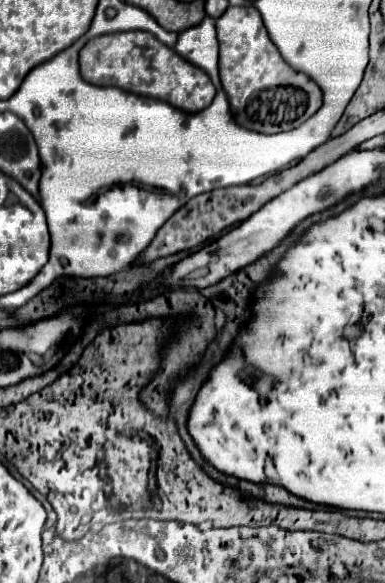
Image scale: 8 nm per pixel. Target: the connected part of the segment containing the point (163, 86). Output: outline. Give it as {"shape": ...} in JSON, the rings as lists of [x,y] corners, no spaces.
{"shape":[[[145,31],[111,33],[91,39],[79,53],[79,65],[81,77],[91,85],[119,87],[129,93],[155,97],[185,113],[205,109],[215,97],[215,87],[203,69],[191,65]]]}

